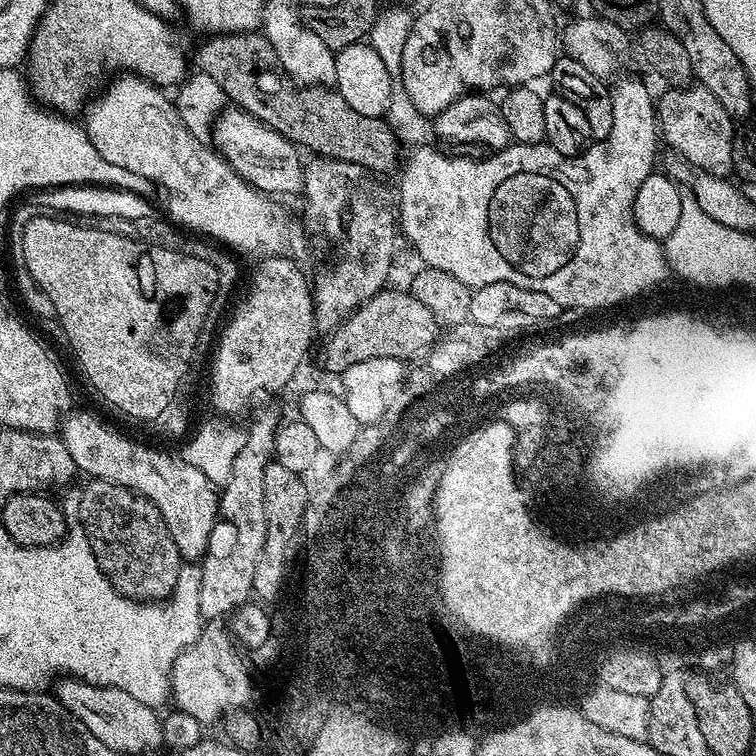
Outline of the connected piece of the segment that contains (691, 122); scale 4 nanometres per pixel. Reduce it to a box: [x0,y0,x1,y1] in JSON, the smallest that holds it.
[658,86,737,177]

